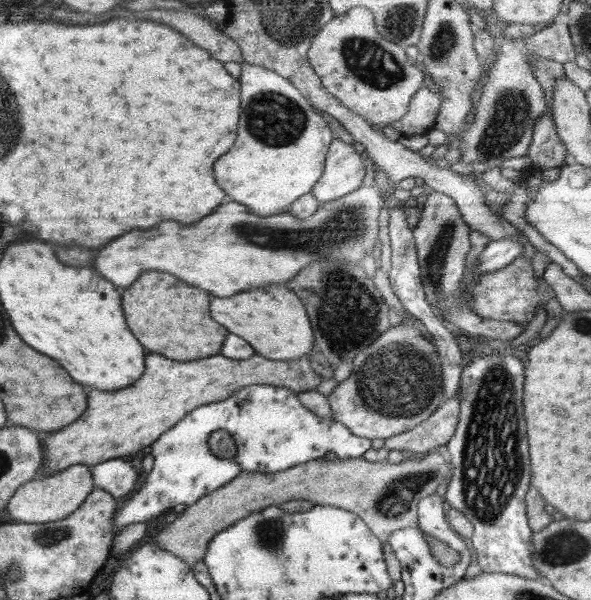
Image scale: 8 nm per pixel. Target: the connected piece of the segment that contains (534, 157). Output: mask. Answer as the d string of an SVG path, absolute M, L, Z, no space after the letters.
M546 114L535 124L532 141L528 148L528 157L537 170L561 168L568 152L557 135L554 122Z

